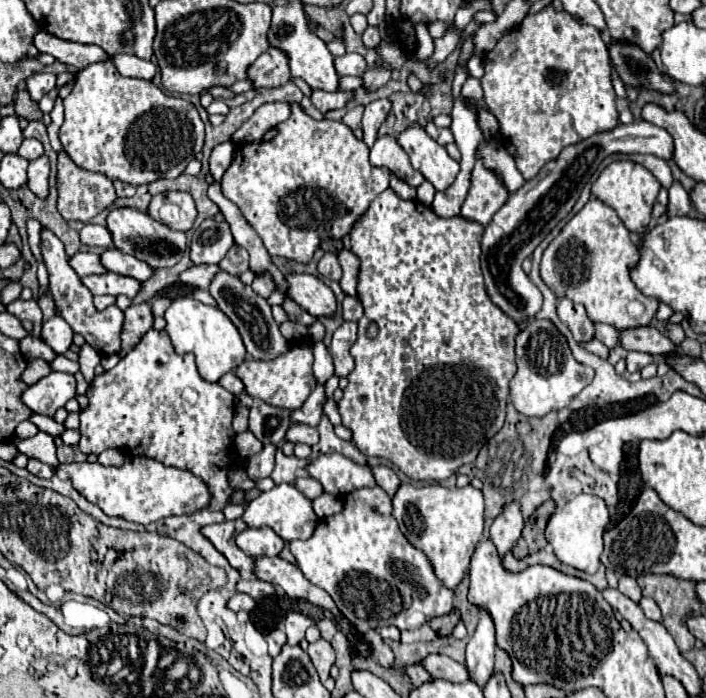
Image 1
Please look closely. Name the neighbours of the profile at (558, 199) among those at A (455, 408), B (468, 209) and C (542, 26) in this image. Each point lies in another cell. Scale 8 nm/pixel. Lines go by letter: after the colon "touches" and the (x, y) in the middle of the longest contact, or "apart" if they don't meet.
A: touches (485, 284)
B: touches (498, 210)
C: touches (572, 144)

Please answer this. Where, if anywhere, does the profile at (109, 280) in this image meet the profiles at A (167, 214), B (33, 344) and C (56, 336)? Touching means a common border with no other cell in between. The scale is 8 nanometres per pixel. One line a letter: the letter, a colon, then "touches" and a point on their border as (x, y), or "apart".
A: apart
B: apart
C: apart

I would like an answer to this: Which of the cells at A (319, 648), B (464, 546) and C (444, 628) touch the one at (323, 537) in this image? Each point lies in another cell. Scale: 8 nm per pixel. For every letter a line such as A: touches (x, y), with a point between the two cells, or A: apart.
A: apart
B: touches (418, 548)
C: touches (441, 615)

